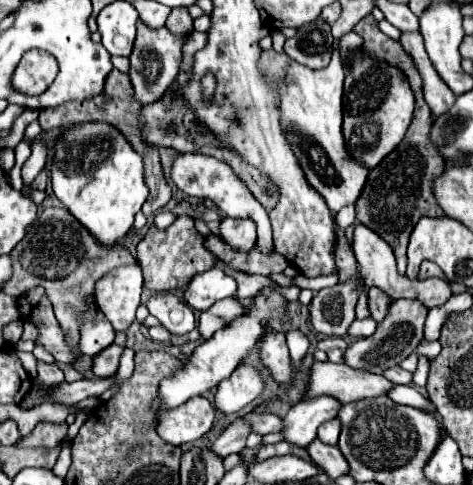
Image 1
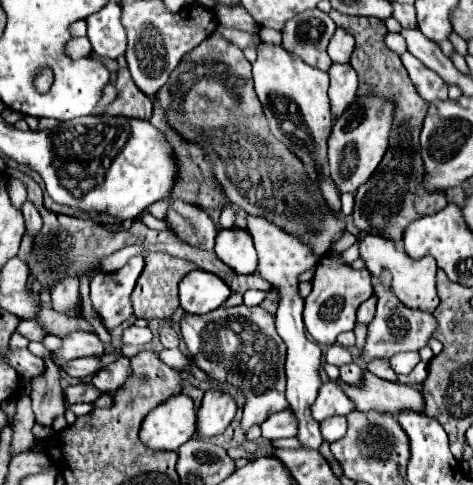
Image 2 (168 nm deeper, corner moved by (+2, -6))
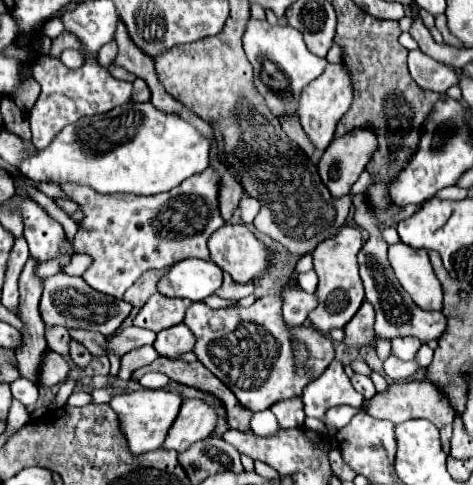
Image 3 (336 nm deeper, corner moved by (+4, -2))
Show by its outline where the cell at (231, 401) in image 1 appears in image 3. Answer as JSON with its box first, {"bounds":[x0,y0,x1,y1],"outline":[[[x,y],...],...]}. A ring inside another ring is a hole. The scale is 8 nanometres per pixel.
{"bounds":[163,398,219,452],"outline":[[[199,398],[185,400],[175,424],[171,426],[171,430],[167,434],[163,448],[177,450],[177,452],[187,450],[193,442],[209,438],[217,426],[217,420],[219,420],[219,416],[217,416],[215,408],[209,406],[207,402],[203,402]]]}

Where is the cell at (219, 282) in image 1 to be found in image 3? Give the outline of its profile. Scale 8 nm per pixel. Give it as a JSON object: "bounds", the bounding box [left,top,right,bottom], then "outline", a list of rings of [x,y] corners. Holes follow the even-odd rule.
{"bounds":[157,260,223,302],"outline":[[[181,260],[177,262],[157,284],[165,296],[187,298],[191,302],[203,302],[207,296],[221,288],[223,272],[209,260]]]}

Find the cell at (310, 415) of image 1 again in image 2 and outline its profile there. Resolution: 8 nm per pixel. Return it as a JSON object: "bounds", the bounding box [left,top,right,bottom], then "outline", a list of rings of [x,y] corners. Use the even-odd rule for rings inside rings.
{"bounds":[311,380,355,422],"outline":[[[329,380],[321,386],[317,400],[311,406],[313,410],[313,418],[317,422],[325,420],[327,416],[335,416],[335,414],[349,414],[355,410],[355,404],[351,402],[351,398],[343,392],[341,384],[337,380]]]}

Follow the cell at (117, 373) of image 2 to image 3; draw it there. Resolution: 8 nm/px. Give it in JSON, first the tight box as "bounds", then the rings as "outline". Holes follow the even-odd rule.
{"bounds":[117,346,159,380],"outline":[[[141,346],[141,348],[137,348],[137,350],[131,350],[131,352],[127,352],[127,354],[121,358],[119,374],[117,374],[117,376],[119,376],[121,380],[129,380],[131,374],[133,374],[133,370],[151,364],[157,356],[159,356],[159,354],[157,354],[157,350],[155,350],[153,346]]]}

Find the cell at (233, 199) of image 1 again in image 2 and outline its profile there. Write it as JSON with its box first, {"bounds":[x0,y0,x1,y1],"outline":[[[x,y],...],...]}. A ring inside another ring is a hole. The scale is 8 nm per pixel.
{"bounds":[247,216,323,450],"outline":[[[247,216],[247,228],[251,232],[251,236],[255,238],[255,250],[259,254],[259,274],[277,290],[279,294],[279,310],[277,310],[277,332],[283,338],[283,342],[287,344],[287,400],[289,400],[289,408],[293,410],[293,414],[299,420],[299,434],[297,438],[301,440],[301,444],[309,450],[319,450],[323,436],[319,432],[319,422],[315,422],[311,418],[311,410],[309,406],[315,402],[319,386],[321,386],[321,376],[319,376],[319,368],[321,368],[321,348],[311,342],[305,334],[305,324],[303,324],[303,298],[299,294],[299,274],[305,268],[313,268],[317,264],[319,258],[315,258],[311,254],[311,250],[297,238],[287,236],[283,230],[275,228],[275,224],[271,224],[269,220],[263,220],[259,216]]]}

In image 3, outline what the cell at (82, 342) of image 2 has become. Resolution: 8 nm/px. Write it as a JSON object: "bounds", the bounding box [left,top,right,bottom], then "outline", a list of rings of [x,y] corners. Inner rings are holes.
{"bounds":[105,326,155,376],"outline":[[[129,326],[119,330],[117,334],[107,338],[105,344],[105,356],[111,360],[111,376],[117,376],[119,370],[119,360],[123,354],[127,354],[133,348],[145,346],[145,344],[153,344],[155,342],[155,334],[151,330],[143,330],[137,326]]]}

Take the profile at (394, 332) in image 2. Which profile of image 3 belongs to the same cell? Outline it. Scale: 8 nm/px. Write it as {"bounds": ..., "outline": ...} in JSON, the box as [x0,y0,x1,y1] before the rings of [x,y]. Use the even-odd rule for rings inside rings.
{"bounds":[353,194,447,344],"outline":[[[357,194],[353,198],[353,206],[355,206],[355,222],[369,232],[369,240],[359,250],[359,272],[361,272],[361,280],[363,280],[363,286],[365,286],[365,298],[375,308],[375,326],[373,326],[375,328],[375,338],[393,340],[393,338],[413,336],[413,338],[421,340],[423,344],[429,342],[429,340],[437,340],[443,334],[445,326],[447,326],[447,320],[445,320],[443,312],[421,310],[417,304],[413,304],[413,300],[401,288],[401,284],[397,282],[397,278],[395,278],[395,274],[389,266],[387,244],[381,238],[381,230],[377,228],[375,214],[365,204],[365,194]]]}

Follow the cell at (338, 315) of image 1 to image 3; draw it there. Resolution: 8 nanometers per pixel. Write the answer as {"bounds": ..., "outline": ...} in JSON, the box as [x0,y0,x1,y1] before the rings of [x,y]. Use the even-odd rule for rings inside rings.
{"bounds":[309,226,363,334],"outline":[[[343,226],[333,238],[325,240],[313,252],[313,264],[319,276],[319,286],[315,290],[319,304],[313,312],[309,312],[309,324],[321,334],[329,334],[333,328],[345,328],[345,324],[355,316],[363,302],[363,284],[357,266],[357,252],[361,250],[361,246],[361,232],[357,228]]]}

